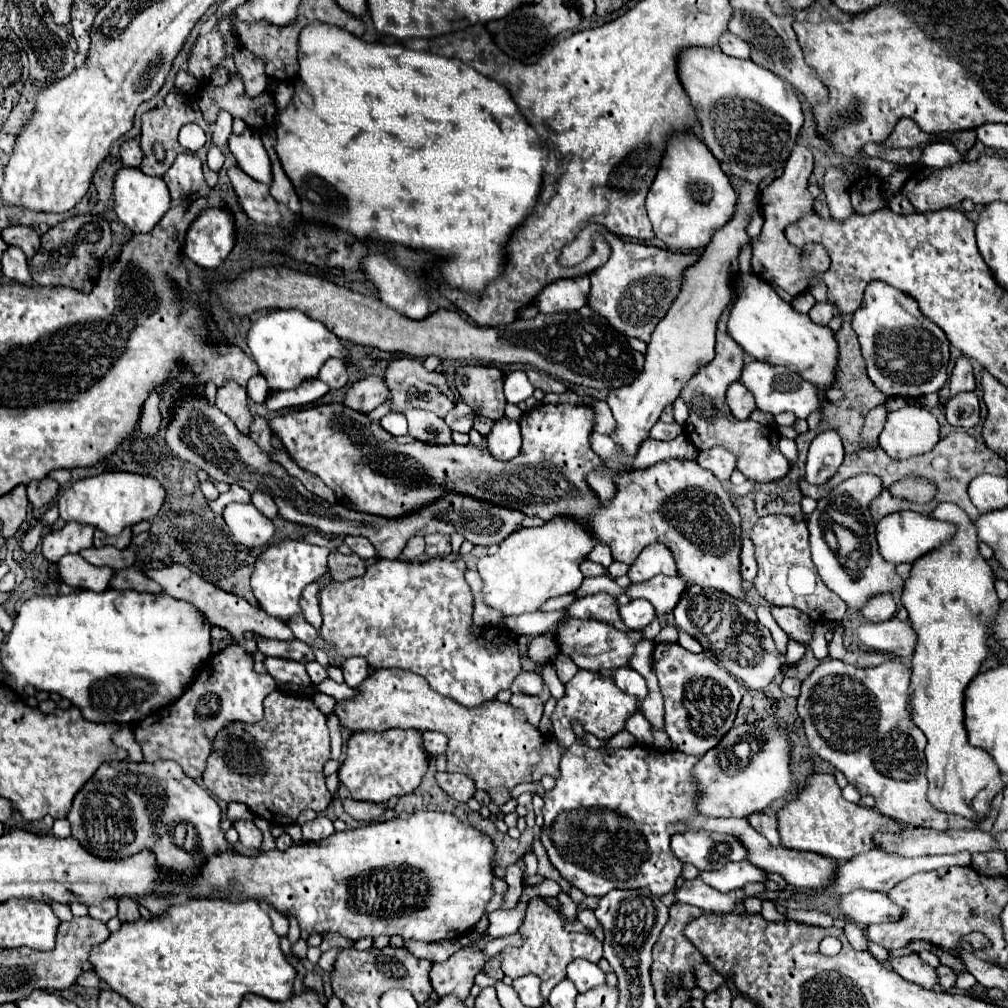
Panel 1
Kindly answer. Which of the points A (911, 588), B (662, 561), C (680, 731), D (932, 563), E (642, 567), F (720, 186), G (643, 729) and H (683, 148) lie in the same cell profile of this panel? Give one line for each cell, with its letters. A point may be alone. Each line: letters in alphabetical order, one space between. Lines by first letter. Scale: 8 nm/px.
A D
B E
C
F H
G

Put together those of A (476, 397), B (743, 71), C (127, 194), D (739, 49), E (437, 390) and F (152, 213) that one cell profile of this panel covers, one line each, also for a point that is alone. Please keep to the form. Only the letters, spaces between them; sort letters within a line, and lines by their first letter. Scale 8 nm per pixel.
A
B
C F
D
E

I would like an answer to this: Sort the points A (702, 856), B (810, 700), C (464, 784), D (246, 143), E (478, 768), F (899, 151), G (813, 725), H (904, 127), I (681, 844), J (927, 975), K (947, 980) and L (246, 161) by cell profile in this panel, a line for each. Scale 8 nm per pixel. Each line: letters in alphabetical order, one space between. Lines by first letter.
A I
B G
C
D L
E
F H
J
K

